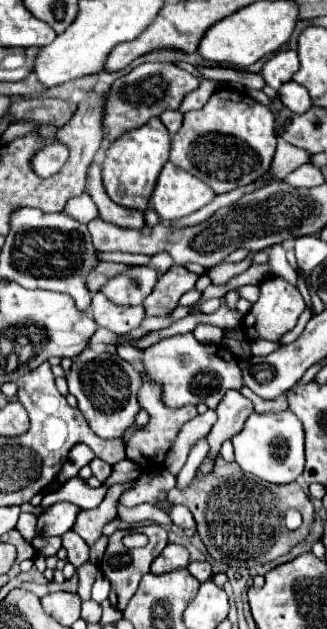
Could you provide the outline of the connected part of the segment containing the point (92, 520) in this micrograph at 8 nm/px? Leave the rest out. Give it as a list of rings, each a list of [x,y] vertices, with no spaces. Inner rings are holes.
[[[125,482],[125,484],[115,484],[109,486],[109,492],[105,496],[105,500],[93,508],[93,510],[81,510],[77,515],[73,530],[77,532],[86,543],[91,546],[95,544],[95,540],[99,540],[101,530],[107,522],[111,522],[117,516],[117,504],[123,492],[127,492],[129,488],[133,488],[135,482]]]

